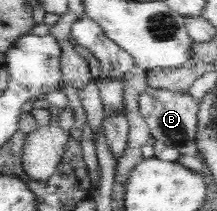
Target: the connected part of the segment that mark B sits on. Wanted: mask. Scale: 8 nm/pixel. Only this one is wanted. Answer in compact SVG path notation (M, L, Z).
M147 87L139 96L139 113L145 120L154 141L160 141L177 150L180 155L201 156L197 147L199 130L199 104L190 94L173 93L163 89Z

